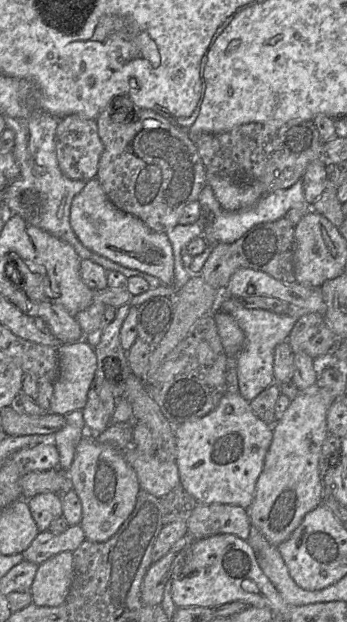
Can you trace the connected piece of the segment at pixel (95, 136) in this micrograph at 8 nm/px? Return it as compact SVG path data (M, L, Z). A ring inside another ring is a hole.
M77 114L63 117L59 120L54 141L58 165L66 177L89 181L97 176L104 146L96 120Z

